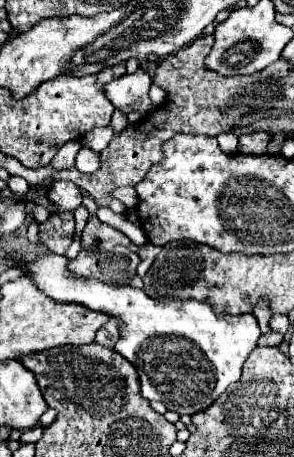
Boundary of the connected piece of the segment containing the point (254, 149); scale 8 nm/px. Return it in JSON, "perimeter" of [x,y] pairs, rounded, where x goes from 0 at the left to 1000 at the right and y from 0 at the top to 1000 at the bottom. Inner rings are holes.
{"perimeter":[[[854,289],[827,293],[813,302],[813,333],[820,337],[854,337],[854,341],[888,341],[908,333],[908,315],[929,306],[929,293],[908,289]]]}

